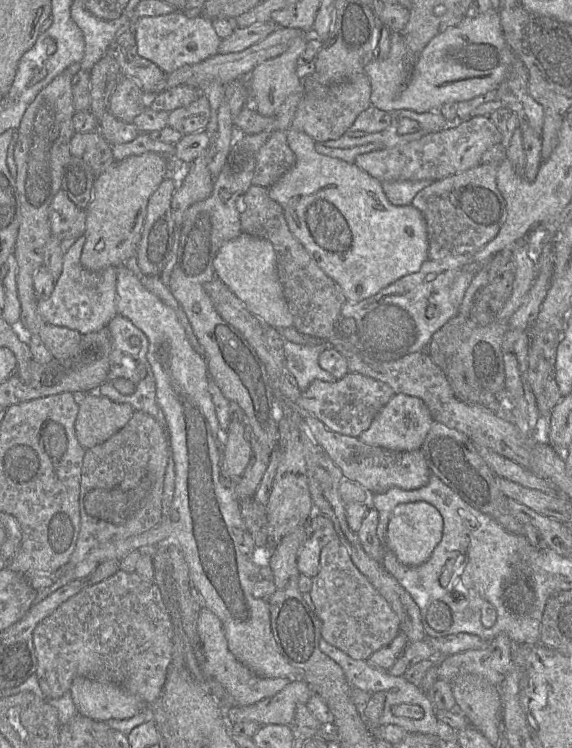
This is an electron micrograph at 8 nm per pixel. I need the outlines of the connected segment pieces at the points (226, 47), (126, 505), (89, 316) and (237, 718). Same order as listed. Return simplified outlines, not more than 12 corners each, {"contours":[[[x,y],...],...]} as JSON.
{"contours":[[[273,21],[237,28],[218,54],[241,52],[277,28]],[[134,411],[86,449],[69,563],[162,522],[168,433]],[[85,234],[63,254],[44,321],[81,335],[118,314],[116,267],[81,264]],[[302,680],[251,706],[225,708],[230,726],[291,726],[313,696]]]}

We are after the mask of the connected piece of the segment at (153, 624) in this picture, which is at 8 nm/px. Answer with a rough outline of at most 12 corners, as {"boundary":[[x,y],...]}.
{"boundary":[[119,570],[33,631],[46,698],[74,678],[159,698],[174,627]]}

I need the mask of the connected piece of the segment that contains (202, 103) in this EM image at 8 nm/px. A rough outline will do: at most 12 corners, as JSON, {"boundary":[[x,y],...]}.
{"boundary":[[205,95],[169,113],[168,126],[183,135],[206,130]]}

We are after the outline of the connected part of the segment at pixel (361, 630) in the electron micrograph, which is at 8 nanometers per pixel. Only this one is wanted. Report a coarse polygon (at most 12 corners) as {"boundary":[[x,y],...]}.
{"boundary":[[339,536],[310,597],[321,636],[366,661],[399,618]]}

